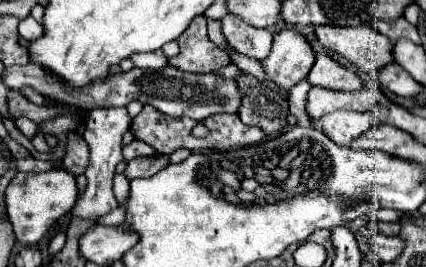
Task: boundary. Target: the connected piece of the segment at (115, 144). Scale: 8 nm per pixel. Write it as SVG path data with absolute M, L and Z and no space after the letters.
M125 107L89 111L83 137L85 137L89 149L91 149L91 161L89 161L89 165L85 169L87 187L77 197L77 203L75 203L73 211L71 211L73 215L87 217L87 219L97 219L97 217L113 211L119 205L113 191L111 191L111 179L115 175L115 165L123 159L121 157L121 139L123 139L123 133L129 129L129 123L131 123L131 119L129 119Z

